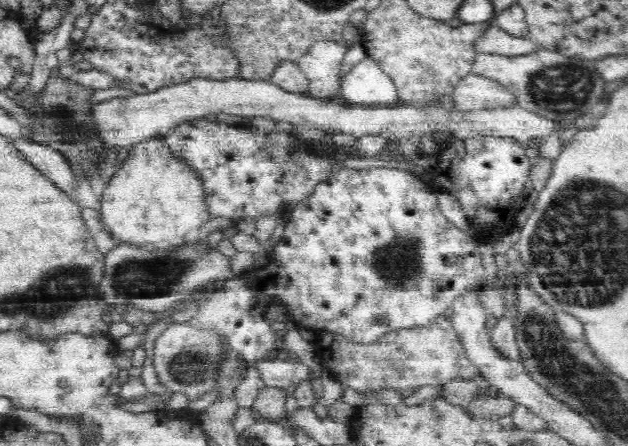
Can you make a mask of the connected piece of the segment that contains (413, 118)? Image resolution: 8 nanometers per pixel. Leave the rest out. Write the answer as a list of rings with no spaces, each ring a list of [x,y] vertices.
[[[196,78],[184,83],[159,88],[149,94],[133,97],[115,97],[95,104],[91,114],[97,135],[107,146],[125,147],[171,132],[181,122],[205,119],[208,115],[223,112],[237,117],[270,118],[273,121],[288,122],[296,130],[321,129],[329,134],[345,133],[356,139],[361,136],[378,135],[383,139],[407,136],[433,135],[449,132],[453,137],[467,139],[481,136],[513,138],[525,149],[532,143],[549,137],[559,130],[553,122],[534,112],[521,108],[518,104],[509,108],[481,108],[471,112],[443,109],[441,103],[431,108],[419,110],[412,104],[401,105],[339,105],[334,101],[307,97],[301,93],[283,90],[270,80],[247,80],[237,78],[211,80]]]

